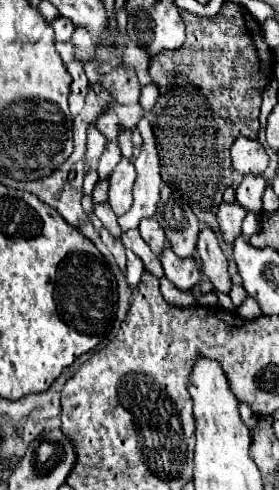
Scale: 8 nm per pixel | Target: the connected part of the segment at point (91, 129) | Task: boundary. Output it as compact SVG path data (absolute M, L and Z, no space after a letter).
M92 124L88 126L88 140L86 140L86 156L84 156L84 164L86 164L86 170L92 168L94 162L100 160L102 152L106 150L106 136Z

